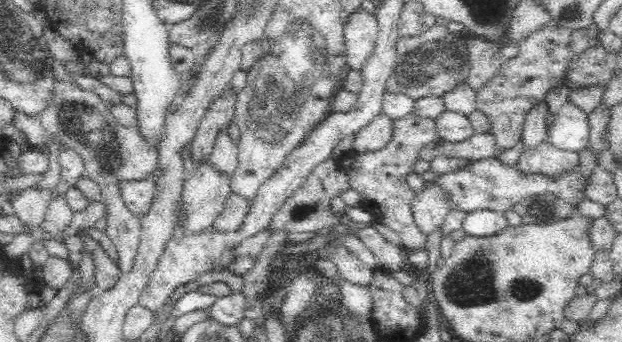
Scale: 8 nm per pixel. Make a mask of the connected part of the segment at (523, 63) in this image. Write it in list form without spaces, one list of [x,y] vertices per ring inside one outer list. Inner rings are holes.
[[[541,27],[517,44],[519,54],[507,59],[501,65],[499,75],[489,85],[477,91],[477,109],[493,120],[491,133],[497,138],[499,148],[508,149],[522,139],[526,113],[543,100],[550,89],[562,85],[567,64],[575,55],[583,53],[589,46],[598,45],[599,42],[587,37],[583,29]]]

